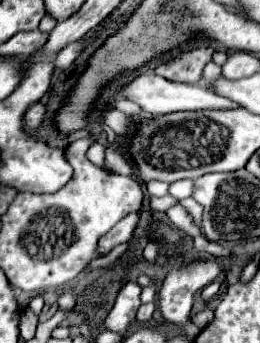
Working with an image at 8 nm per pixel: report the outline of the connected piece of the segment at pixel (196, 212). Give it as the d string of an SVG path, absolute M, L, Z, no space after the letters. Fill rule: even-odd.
M188 197L188 199L182 199L182 205L188 209L188 213L192 215L192 219L194 219L194 225L196 227L202 227L202 205L198 205L192 197ZM184 201L186 201L186 205L184 205Z

